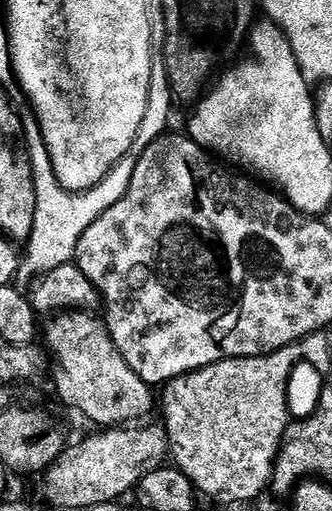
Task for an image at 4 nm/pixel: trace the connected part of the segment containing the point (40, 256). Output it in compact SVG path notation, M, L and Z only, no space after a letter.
M154 86L149 91L149 106L147 114L143 118L143 126L133 143L133 149L123 157L117 165L112 168L94 188L89 188L86 192L71 192L54 182L40 189L37 198L37 209L35 210L35 226L33 233L29 236L27 247L29 253L24 253L17 270L16 287L22 290L32 289L35 280L42 274L55 270L55 266L63 266L70 263L76 257L77 247L83 238L83 234L89 229L97 218L103 215L123 194L127 194L127 186L131 182L131 176L135 174L137 159L141 157L141 152L151 146L158 138L166 135L169 124L169 115L173 112L175 97L173 89L169 86Z

